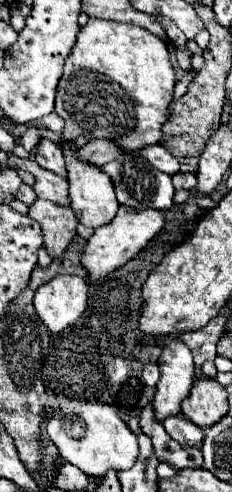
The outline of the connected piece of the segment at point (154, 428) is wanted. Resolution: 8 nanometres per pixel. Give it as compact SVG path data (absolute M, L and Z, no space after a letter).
M149 403L143 411L141 411L141 429L147 437L151 437L153 447L155 447L155 455L159 461L169 463L175 469L183 469L183 467L201 467L203 465L203 455L199 449L195 447L183 447L177 441L173 441L165 427L155 419L155 409L153 403Z

